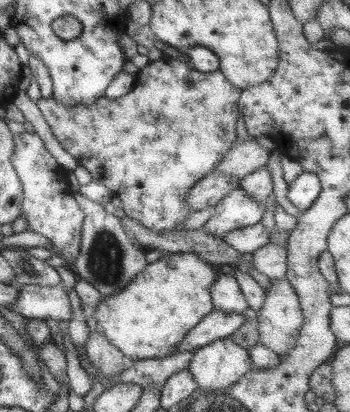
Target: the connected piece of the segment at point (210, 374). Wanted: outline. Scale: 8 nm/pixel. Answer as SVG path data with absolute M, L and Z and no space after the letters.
M219 338L193 351L187 369L200 389L231 387L253 369L249 351L231 338Z

